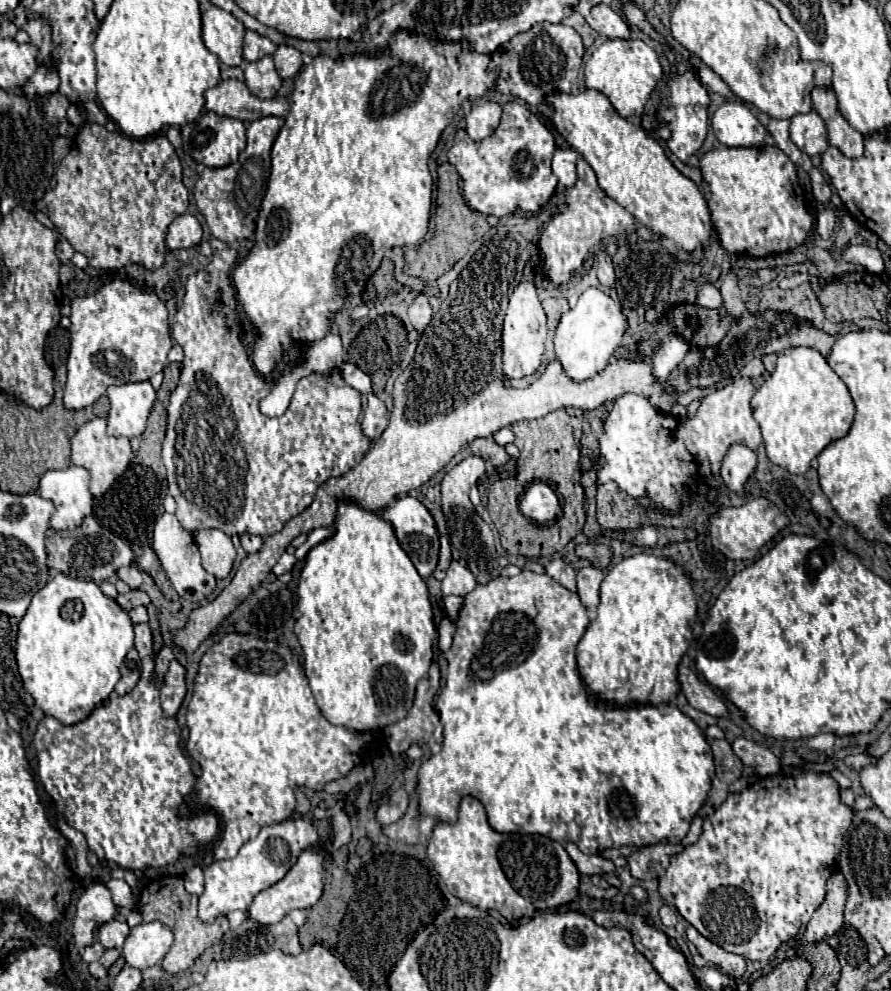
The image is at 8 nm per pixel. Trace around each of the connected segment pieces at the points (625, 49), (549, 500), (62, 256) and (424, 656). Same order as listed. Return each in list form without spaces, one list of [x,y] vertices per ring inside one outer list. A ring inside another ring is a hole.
[[[612,39],[602,43],[584,67],[586,87],[604,93],[624,119],[638,119],[662,79],[662,65],[652,47],[642,39]]]
[[[536,481],[526,489],[520,501],[520,509],[532,521],[540,525],[548,525],[560,515],[560,499],[548,483]]]
[[[60,239],[58,245],[56,245],[56,255],[58,255],[58,259],[60,259],[64,265],[68,265],[70,259],[72,259],[72,255],[74,255],[74,249],[72,249],[72,245],[70,245],[66,239]]]
[[[338,499],[334,535],[312,547],[306,555],[298,581],[298,609],[302,615],[296,621],[294,633],[304,651],[304,671],[322,715],[332,725],[356,731],[382,729],[406,717],[416,683],[428,675],[432,643],[438,633],[432,621],[428,587],[398,545],[394,527],[356,501]]]

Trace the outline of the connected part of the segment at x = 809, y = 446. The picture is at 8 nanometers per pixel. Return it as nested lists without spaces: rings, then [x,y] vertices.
[[[794,347],[780,353],[776,361],[774,373],[764,381],[764,385],[758,389],[758,393],[752,397],[752,411],[754,419],[758,421],[764,437],[764,447],[768,459],[796,475],[802,475],[810,469],[812,461],[836,439],[842,439],[854,421],[854,403],[848,393],[848,387],[842,383],[842,379],[830,369],[826,359],[812,347]]]

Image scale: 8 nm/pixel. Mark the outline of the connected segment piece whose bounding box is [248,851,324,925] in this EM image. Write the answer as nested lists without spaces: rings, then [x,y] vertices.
[[[302,851],[302,855],[298,857],[298,863],[288,871],[288,875],[284,879],[280,879],[278,883],[260,891],[254,897],[254,901],[248,909],[250,919],[260,923],[260,925],[272,925],[272,923],[280,923],[292,909],[304,909],[304,907],[316,905],[316,901],[322,895],[322,879],[324,879],[322,853]]]

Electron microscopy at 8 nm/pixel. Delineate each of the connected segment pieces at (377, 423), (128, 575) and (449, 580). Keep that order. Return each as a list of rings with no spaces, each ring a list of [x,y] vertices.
[[[370,395],[368,397],[368,407],[364,411],[364,417],[362,417],[362,433],[370,439],[370,441],[376,441],[382,431],[386,429],[388,425],[389,413],[386,405],[376,397],[376,395]]]
[[[136,565],[122,567],[122,569],[118,569],[116,575],[118,575],[118,579],[122,579],[124,583],[128,583],[128,585],[132,585],[132,587],[136,587],[136,585],[142,583],[142,573],[140,573],[140,569],[138,569]]]
[[[452,561],[450,569],[448,569],[448,575],[442,581],[442,595],[444,597],[448,597],[448,595],[466,595],[474,587],[476,587],[474,575],[468,569],[464,569],[458,561]]]

